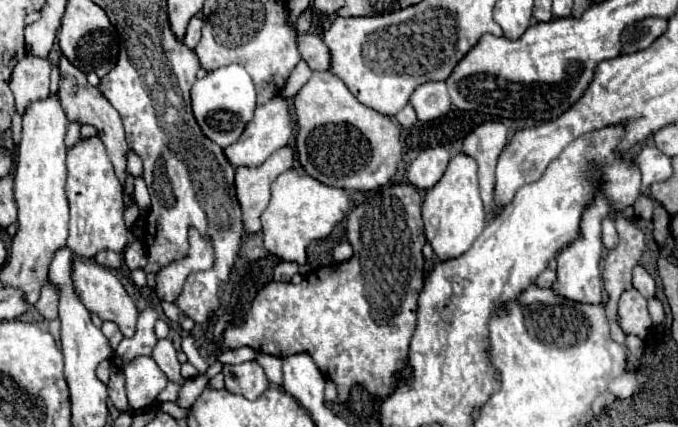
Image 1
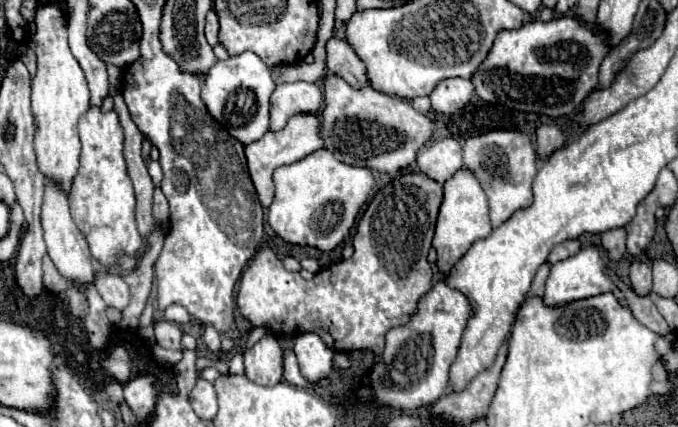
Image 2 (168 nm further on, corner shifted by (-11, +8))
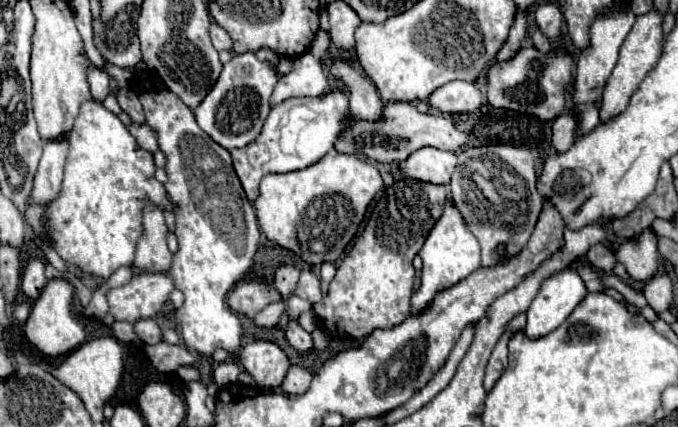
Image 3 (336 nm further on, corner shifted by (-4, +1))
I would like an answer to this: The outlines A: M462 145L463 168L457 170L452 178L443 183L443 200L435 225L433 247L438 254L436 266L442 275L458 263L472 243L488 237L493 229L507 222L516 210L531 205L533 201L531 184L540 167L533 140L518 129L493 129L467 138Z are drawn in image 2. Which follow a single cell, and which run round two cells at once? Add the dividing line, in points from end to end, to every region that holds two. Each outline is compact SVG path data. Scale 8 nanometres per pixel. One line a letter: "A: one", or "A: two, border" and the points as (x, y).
A: two, border (463, 167), (467, 167), (477, 177), (483, 192), (487, 196), (488, 216), (493, 228)

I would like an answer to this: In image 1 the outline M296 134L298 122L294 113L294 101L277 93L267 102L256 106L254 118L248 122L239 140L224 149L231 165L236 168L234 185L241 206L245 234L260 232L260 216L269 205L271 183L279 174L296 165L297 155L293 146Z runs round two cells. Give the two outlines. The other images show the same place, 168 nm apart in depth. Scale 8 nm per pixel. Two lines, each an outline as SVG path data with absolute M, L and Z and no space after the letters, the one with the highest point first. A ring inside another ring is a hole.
M277 93L267 102L256 106L254 118L248 122L248 126L244 133L241 133L239 140L224 149L225 155L235 168L238 166L260 166L275 150L281 146L293 144L296 134L298 134L298 122L296 121L296 113L294 113L294 101Z
M290 144L275 150L260 166L236 168L234 185L245 234L260 232L260 216L269 205L271 183L279 174L294 167L296 160L295 146Z

